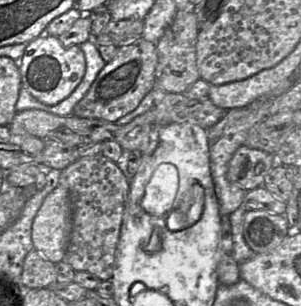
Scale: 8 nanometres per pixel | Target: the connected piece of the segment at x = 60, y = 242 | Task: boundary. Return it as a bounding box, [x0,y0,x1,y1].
[32,182,71,264]

